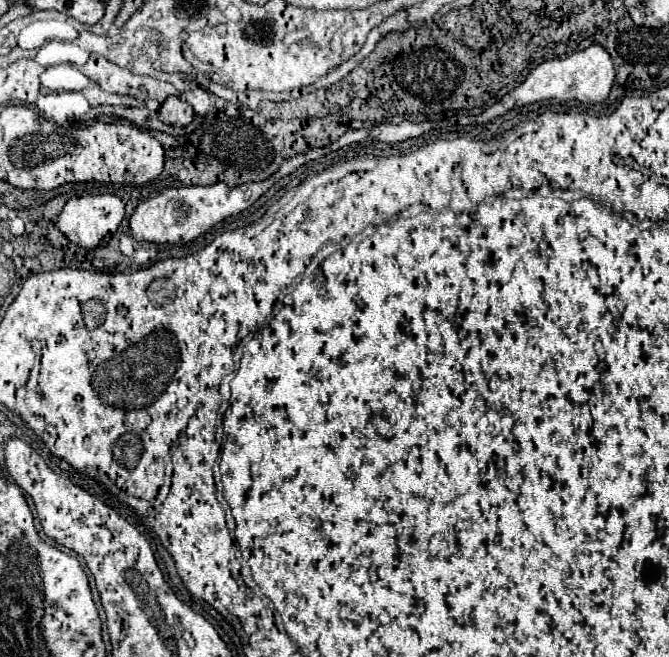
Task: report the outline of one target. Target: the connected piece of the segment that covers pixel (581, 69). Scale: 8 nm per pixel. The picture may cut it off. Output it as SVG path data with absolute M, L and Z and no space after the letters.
M590 45L584 51L578 51L566 59L550 59L540 63L536 69L530 71L526 81L512 89L508 95L504 95L496 105L484 111L484 121L490 121L504 111L510 111L512 107L522 107L528 103L536 103L542 99L560 99L560 101L584 101L584 103L602 103L610 95L610 87L614 81L614 65L610 55L600 45Z

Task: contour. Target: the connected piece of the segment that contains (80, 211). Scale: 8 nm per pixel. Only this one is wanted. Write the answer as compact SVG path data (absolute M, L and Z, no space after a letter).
M84 195L84 197L72 197L64 205L58 217L58 227L72 243L82 245L86 249L96 249L98 245L110 241L122 219L124 219L124 203L118 195Z

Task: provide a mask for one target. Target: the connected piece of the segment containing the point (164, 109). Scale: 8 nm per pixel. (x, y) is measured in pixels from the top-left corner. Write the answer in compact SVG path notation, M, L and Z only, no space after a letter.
M172 95L158 109L158 117L162 123L174 125L174 127L186 127L194 119L194 111L190 109L190 103Z

